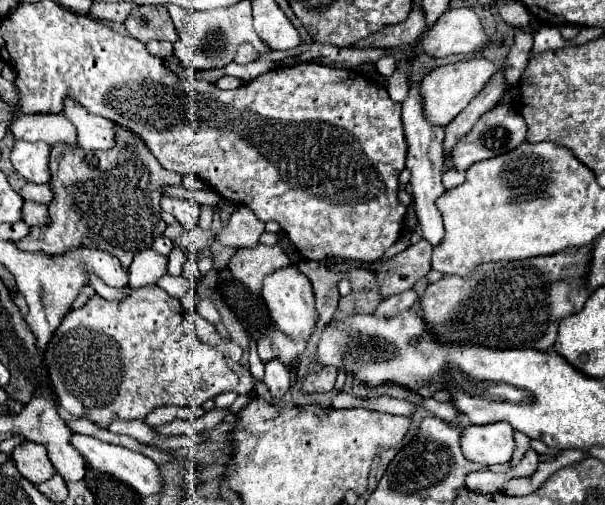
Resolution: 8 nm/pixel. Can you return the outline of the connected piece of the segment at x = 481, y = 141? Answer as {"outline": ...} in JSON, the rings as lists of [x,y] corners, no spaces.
{"outline":[[[496,106],[496,108],[488,110],[476,122],[476,128],[472,128],[472,132],[468,132],[468,136],[464,136],[464,140],[460,140],[460,144],[456,144],[456,152],[452,152],[454,168],[468,170],[472,164],[476,164],[480,160],[488,160],[488,158],[494,158],[494,156],[500,156],[500,154],[514,150],[524,140],[526,140],[524,118],[516,110],[512,110],[510,106]]]}

